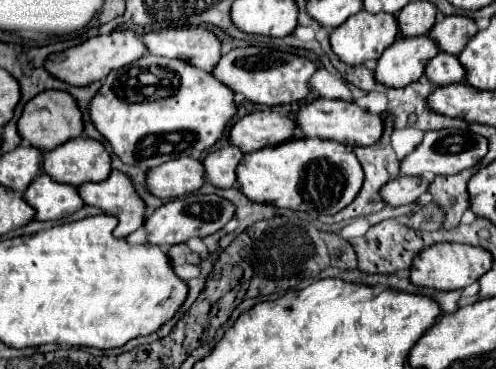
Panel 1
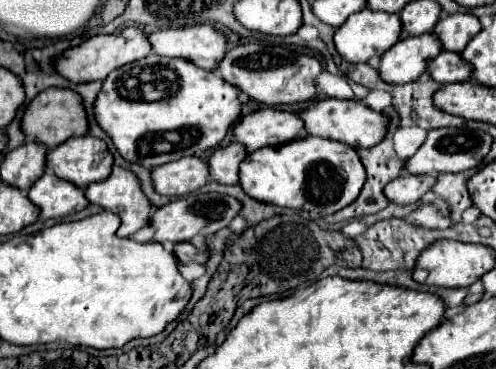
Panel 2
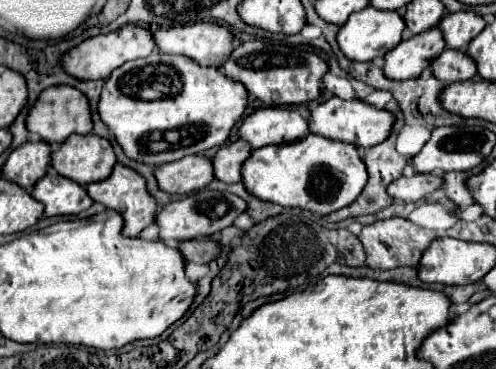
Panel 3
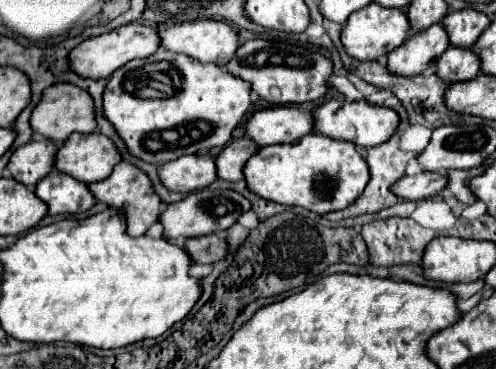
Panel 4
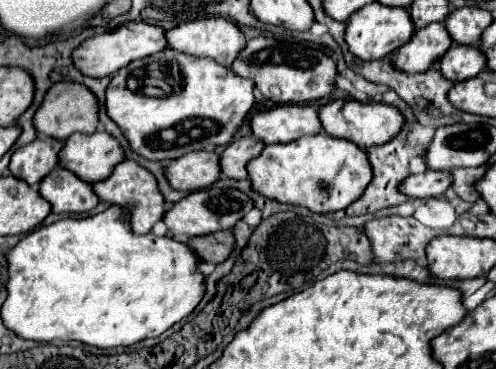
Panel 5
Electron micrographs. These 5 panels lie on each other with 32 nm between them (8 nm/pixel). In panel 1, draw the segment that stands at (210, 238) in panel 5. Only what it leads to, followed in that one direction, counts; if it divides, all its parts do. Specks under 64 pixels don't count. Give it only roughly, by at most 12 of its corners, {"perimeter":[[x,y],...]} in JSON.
{"perimeter":[[186,244],[170,246],[166,252],[172,266],[198,264],[200,256]]}

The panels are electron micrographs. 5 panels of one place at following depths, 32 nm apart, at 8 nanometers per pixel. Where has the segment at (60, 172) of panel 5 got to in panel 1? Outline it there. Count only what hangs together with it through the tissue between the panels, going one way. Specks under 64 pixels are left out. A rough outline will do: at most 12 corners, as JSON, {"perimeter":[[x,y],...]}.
{"perimeter":[[36,174],[22,198],[34,220],[60,220],[84,206],[76,188]]}

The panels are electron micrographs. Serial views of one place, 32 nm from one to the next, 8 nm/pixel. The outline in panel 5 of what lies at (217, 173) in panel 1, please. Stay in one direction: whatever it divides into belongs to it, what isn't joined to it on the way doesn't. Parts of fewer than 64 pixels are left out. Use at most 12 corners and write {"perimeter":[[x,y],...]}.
{"perimeter":[[254,136],[238,138],[220,156],[226,178],[246,178],[246,164],[262,152]]}

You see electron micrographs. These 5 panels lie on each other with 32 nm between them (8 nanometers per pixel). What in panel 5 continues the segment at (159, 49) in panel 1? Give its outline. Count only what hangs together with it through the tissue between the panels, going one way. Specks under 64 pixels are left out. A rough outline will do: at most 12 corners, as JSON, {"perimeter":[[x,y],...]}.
{"perimeter":[[200,18],[166,30],[166,48],[230,66],[246,38],[234,22]]}

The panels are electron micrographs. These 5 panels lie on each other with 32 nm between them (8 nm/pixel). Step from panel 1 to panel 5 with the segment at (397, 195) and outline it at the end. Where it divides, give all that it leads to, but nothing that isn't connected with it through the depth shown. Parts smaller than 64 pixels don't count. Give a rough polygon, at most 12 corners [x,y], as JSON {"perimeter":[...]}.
{"perimeter":[[426,170],[404,178],[408,198],[442,196],[450,172]]}

